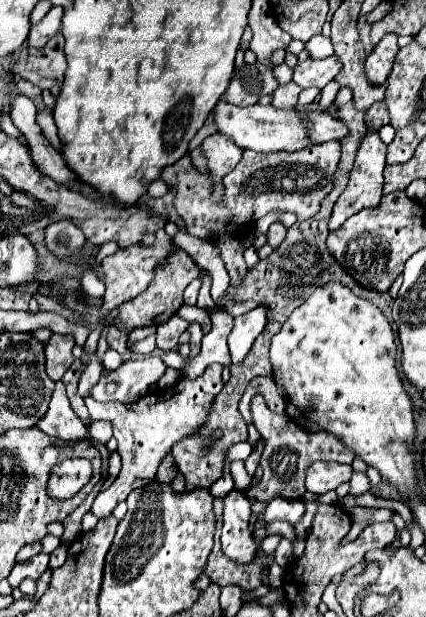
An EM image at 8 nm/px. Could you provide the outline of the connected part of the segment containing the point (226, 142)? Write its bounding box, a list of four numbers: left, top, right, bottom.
[202,133,242,201]

